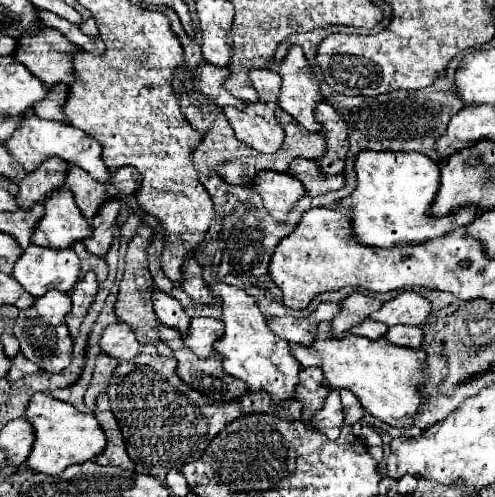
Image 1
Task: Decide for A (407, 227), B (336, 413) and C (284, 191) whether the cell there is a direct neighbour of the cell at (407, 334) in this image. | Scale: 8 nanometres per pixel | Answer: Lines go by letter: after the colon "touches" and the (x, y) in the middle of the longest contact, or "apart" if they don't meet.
A: apart
B: apart
C: apart

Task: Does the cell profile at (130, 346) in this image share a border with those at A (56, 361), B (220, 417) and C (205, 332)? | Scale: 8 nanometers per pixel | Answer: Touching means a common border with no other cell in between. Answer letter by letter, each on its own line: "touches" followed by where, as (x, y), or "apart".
A: apart
B: touches (131, 359)
C: apart

